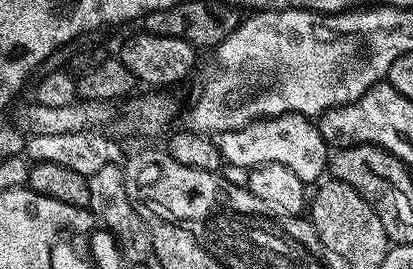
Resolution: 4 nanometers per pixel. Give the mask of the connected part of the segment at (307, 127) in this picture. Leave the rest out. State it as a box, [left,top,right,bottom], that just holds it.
[218,115,330,185]

